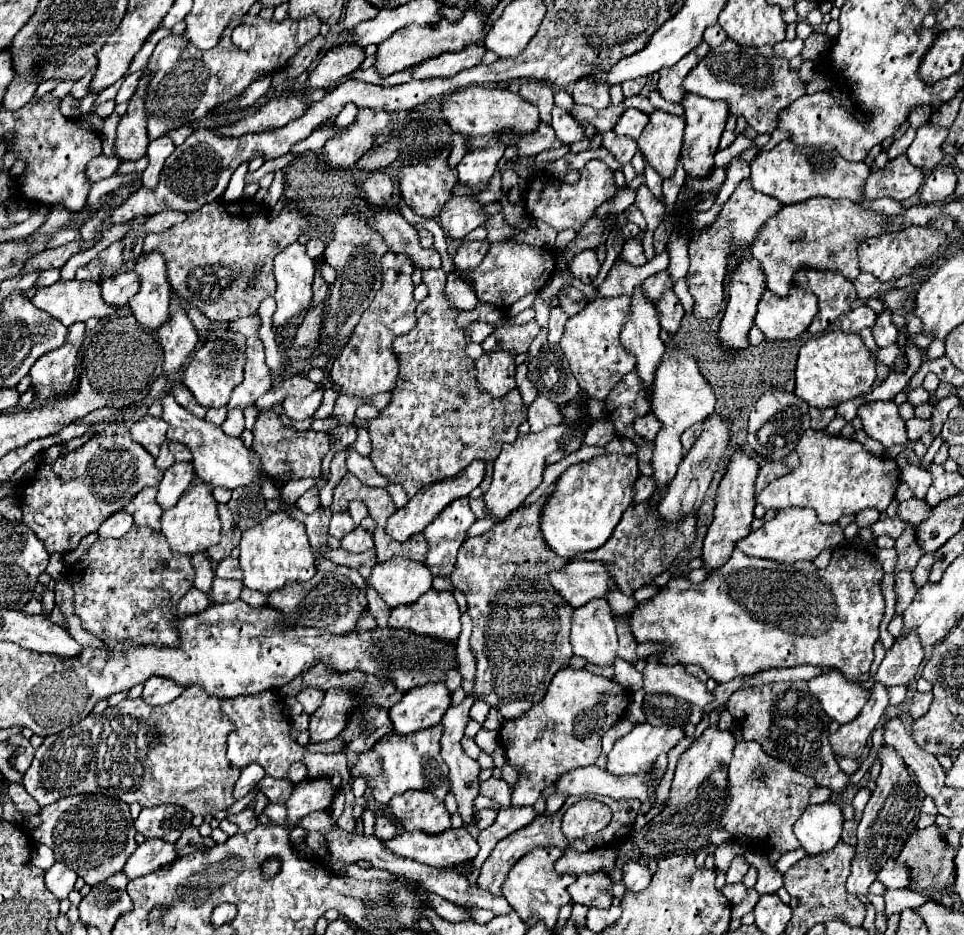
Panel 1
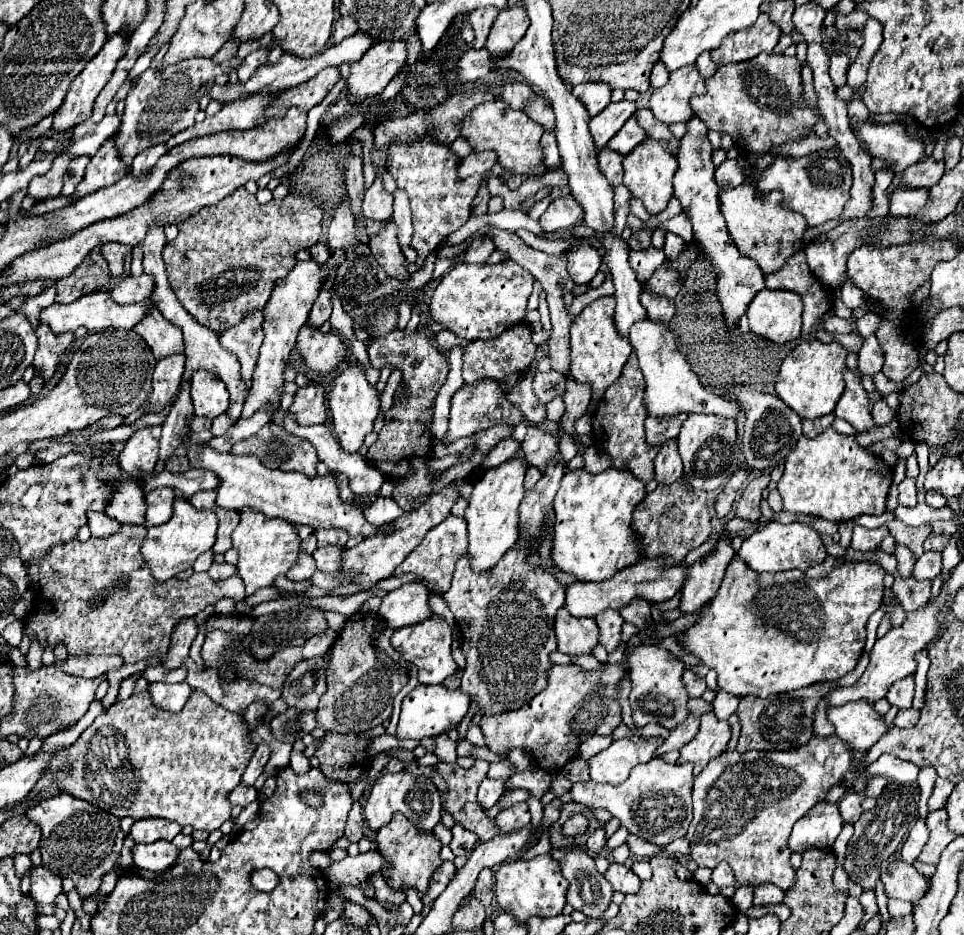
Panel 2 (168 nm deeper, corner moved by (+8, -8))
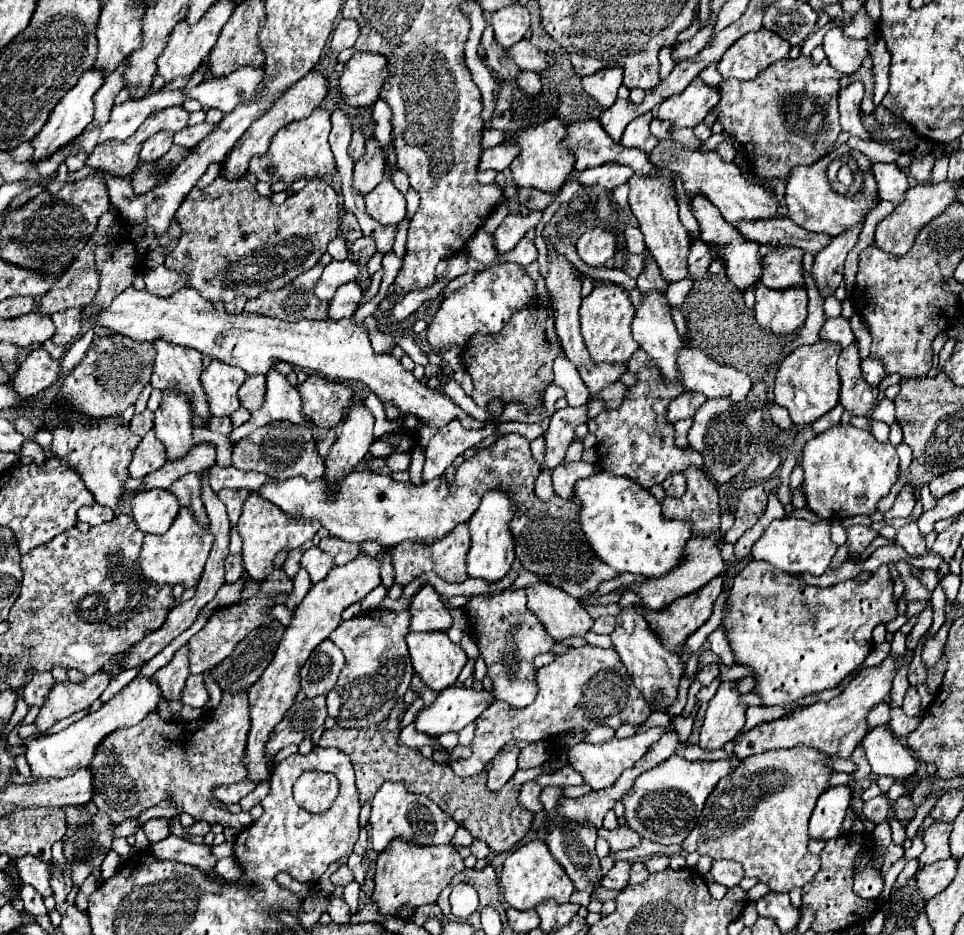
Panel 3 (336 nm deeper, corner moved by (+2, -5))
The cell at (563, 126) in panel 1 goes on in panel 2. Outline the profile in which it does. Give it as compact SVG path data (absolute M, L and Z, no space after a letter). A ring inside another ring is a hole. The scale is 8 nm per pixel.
M529 97L523 105L523 111L537 123L541 123L547 131L551 131L555 127L555 115L553 115L553 107L545 97Z

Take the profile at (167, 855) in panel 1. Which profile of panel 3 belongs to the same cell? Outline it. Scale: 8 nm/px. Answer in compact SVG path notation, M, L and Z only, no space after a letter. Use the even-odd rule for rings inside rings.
M169 836L157 844L151 844L149 852L159 860L175 860L181 864L191 864L205 872L213 872L215 862L217 862L217 858L213 858L209 854L207 844L197 846L197 844L193 844L185 838L177 838L177 836Z

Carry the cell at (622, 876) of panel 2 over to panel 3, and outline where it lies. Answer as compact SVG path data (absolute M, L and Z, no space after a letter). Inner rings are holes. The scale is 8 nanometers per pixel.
M615 862L615 866L603 876L603 886L609 890L623 890L629 884L629 862Z

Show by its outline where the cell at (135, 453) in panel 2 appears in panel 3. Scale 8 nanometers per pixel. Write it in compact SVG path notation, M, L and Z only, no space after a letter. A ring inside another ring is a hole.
M147 432L139 446L135 448L133 460L129 464L131 478L143 478L155 470L159 470L167 460L167 452L163 450L163 442L155 438L155 432Z

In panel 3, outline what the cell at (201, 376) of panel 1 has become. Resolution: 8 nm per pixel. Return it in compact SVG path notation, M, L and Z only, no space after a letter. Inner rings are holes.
M215 360L209 364L209 368L201 374L201 386L213 416L231 416L239 408L237 390L245 376L247 374L235 366L223 366Z

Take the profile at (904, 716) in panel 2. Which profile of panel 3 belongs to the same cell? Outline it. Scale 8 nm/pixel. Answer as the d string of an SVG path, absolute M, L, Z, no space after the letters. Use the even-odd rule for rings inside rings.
M893 708L891 710L889 724L891 724L891 730L893 730L895 736L907 736L909 732L913 732L919 726L919 722L921 722L921 716L911 718L911 716L903 714L903 708Z

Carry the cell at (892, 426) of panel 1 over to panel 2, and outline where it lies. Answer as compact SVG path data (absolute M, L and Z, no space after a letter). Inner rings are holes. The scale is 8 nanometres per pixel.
M845 369L843 381L845 381L845 393L841 395L833 413L849 421L857 433L863 433L865 429L875 425L869 411L869 395L861 385L861 377L855 375L853 371Z

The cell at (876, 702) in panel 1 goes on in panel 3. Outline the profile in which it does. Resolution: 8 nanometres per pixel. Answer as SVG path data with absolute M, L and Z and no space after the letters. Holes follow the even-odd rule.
M795 746L791 750L767 750L767 754L753 754L751 758L745 758L741 760L739 764L739 770L731 770L731 774L727 778L723 778L723 782L719 782L719 786L715 786L715 790L709 794L707 802L705 802L705 808L701 812L701 818L697 822L697 826L691 830L691 834L683 840L683 850L685 852L699 852L703 856L709 856L711 860L735 860L735 862L741 862L743 864L743 870L745 870L745 876L751 876L751 878L757 878L759 882L767 884L771 890L775 892L791 892L793 888L801 888L805 886L807 882L813 880L813 876L817 874L819 870L819 858L813 856L809 850L807 850L807 822L809 822L809 816L815 808L815 802L817 798L829 788L829 780L831 780L831 770L827 770L827 766L823 766L823 758L827 758L821 750L815 750L815 748L809 748L809 746Z

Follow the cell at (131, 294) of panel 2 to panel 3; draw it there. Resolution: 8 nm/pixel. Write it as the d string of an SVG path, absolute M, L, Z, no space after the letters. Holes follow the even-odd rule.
M157 266L151 270L145 270L145 290L155 296L171 296L173 292L185 288L187 274L179 274L173 270L167 270L165 266Z

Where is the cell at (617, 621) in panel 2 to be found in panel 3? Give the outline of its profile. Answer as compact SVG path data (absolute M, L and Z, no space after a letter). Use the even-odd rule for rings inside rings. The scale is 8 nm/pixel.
M601 616L595 620L591 630L597 634L611 634L611 630L615 630L615 622L615 616Z

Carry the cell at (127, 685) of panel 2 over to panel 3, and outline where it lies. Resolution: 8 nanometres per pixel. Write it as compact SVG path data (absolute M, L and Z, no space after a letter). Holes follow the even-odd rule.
M184 645L183 648L179 648L175 652L171 662L155 672L155 680L158 680L159 687L164 696L168 697L168 700L179 700L181 698L185 680L189 676L188 653L189 648Z

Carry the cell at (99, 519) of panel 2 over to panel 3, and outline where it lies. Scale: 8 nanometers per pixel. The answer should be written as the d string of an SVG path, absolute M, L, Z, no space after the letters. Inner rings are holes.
M93 504L93 506L79 510L79 522L87 522L89 526L99 526L103 522L111 522L111 518L115 518L115 512L101 504Z

